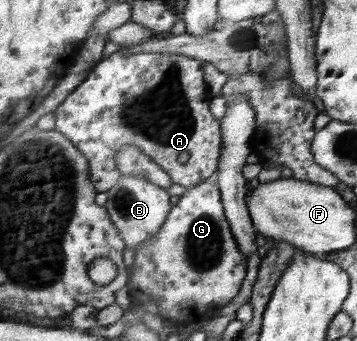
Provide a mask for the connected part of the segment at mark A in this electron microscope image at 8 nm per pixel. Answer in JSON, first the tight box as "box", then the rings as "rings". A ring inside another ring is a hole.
{"box":[54,50,221,193],"rings":[[[125,50],[119,51],[108,59],[101,59],[93,68],[93,71],[62,103],[54,112],[57,117],[55,129],[65,133],[88,157],[91,163],[91,177],[97,185],[97,190],[100,193],[106,193],[121,183],[123,176],[120,170],[120,165],[117,162],[117,157],[120,153],[131,145],[138,146],[143,152],[146,152],[148,157],[152,158],[154,163],[157,163],[168,175],[174,183],[179,183],[185,188],[189,185],[195,186],[205,181],[219,167],[218,157],[221,157],[220,149],[220,123],[216,119],[212,119],[212,113],[208,111],[210,107],[210,91],[204,83],[204,71],[202,71],[202,60],[190,59],[188,56],[178,55],[176,53],[125,53]]]}

